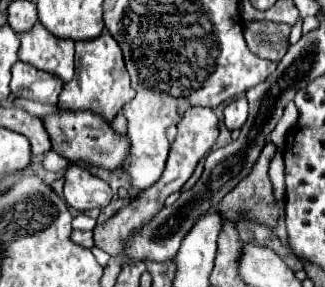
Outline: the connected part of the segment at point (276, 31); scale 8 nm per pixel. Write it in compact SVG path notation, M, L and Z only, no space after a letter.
M245 22L243 32L255 56L279 62L287 54L291 26L273 22L251 22L251 24Z

